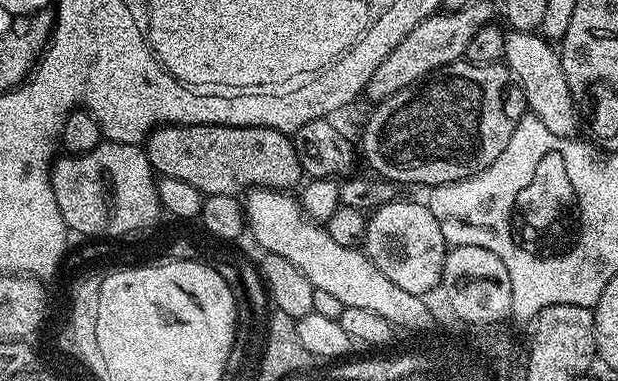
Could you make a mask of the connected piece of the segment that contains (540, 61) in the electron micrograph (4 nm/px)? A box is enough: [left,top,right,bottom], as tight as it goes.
[503,31,579,137]

